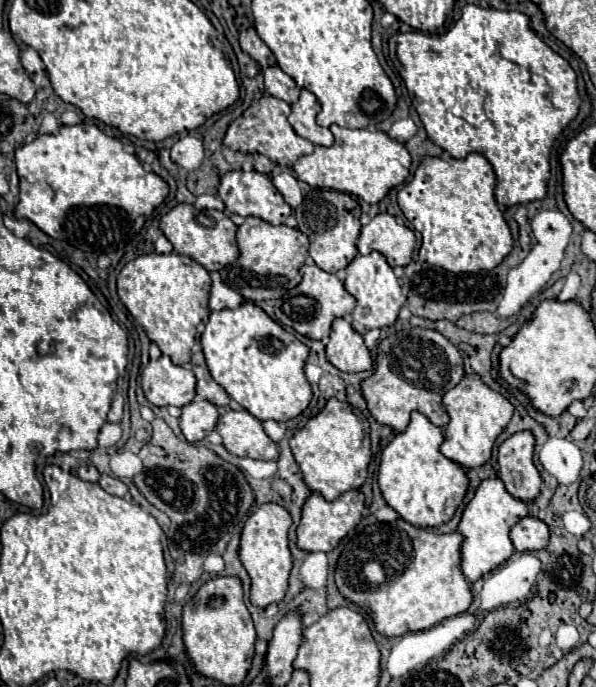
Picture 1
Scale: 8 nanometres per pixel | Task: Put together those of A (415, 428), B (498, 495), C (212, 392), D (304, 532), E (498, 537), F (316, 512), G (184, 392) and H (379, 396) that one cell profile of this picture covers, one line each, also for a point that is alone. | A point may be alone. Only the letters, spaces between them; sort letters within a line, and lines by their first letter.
A
B E
C
D F
G
H

